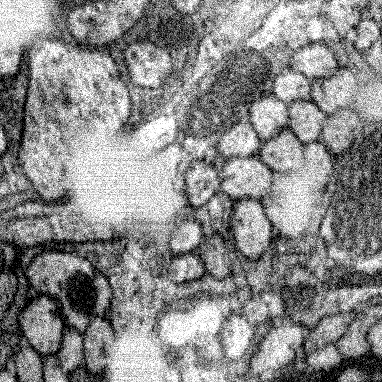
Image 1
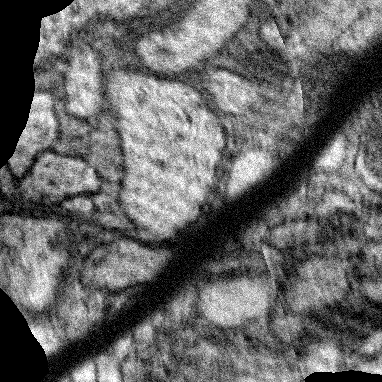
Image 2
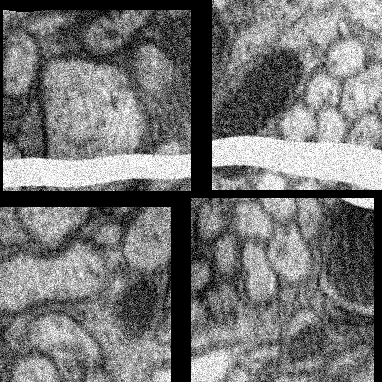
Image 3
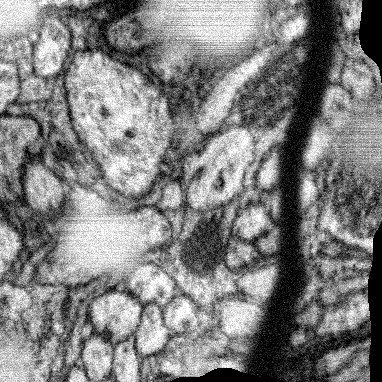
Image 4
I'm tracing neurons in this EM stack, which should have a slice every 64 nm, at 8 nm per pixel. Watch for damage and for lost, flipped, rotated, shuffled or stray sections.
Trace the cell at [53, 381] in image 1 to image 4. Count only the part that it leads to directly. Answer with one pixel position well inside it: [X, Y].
[125, 370]

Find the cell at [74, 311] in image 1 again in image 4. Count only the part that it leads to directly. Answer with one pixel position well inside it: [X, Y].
[149, 282]

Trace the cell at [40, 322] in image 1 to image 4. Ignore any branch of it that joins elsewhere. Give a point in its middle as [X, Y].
[115, 314]

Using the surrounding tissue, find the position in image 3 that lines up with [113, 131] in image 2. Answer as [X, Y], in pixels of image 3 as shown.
[41, 112]

